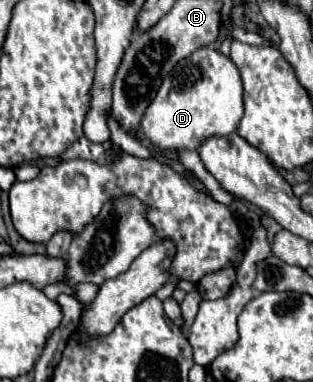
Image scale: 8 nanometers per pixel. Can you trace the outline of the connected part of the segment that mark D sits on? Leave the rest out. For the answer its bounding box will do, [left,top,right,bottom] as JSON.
[140,47,242,151]

